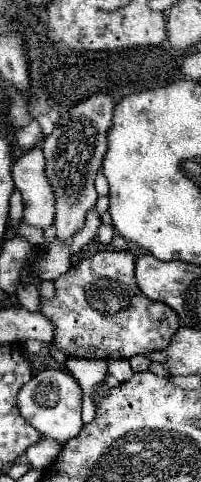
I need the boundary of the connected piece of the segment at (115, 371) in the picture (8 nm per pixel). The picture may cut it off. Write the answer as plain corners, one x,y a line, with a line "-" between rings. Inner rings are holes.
109,359
109,361
107,361
107,373
113,375
119,383
127,381
127,379
133,375
131,365
129,365
127,359

